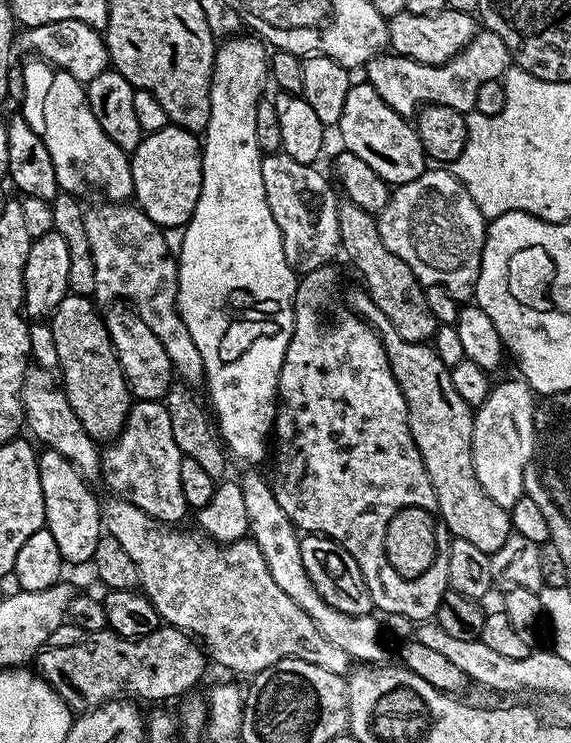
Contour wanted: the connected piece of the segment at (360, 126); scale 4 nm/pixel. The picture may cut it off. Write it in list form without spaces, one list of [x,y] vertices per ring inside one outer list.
[[[353,83],[352,89],[346,94],[346,106],[342,110],[338,131],[340,131],[340,140],[344,143],[341,145],[347,151],[358,154],[358,158],[362,158],[362,162],[368,163],[374,169],[374,174],[378,174],[390,186],[414,182],[414,178],[418,178],[426,170],[424,147],[418,138],[415,127],[402,114],[390,110],[390,106],[386,106],[386,102],[382,102],[378,90],[374,90],[374,86],[370,83]]]

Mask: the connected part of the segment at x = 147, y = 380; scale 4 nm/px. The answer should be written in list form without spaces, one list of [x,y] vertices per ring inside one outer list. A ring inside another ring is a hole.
[[[116,306],[107,313],[108,337],[116,351],[118,362],[122,366],[122,374],[128,383],[128,389],[137,401],[163,401],[174,383],[174,369],[170,362],[170,354],[166,354],[166,346],[154,338],[154,330],[142,322],[142,318],[131,307]]]

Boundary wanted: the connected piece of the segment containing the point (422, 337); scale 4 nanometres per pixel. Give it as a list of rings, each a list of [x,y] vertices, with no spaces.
[[[341,203],[338,210],[338,230],[340,231],[340,247],[343,255],[348,255],[349,262],[356,264],[365,286],[368,287],[368,296],[372,299],[373,306],[388,319],[385,320],[387,327],[393,328],[406,342],[428,344],[435,336],[438,325],[434,314],[430,314],[430,306],[426,302],[425,285],[420,283],[420,279],[413,274],[410,266],[406,266],[406,262],[402,262],[402,258],[398,258],[394,254],[390,254],[390,250],[386,250],[386,246],[378,234],[376,216],[362,210],[357,204]]]

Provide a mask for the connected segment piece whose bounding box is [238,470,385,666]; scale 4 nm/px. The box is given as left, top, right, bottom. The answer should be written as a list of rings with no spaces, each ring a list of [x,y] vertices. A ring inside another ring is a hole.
[[[248,470],[244,477],[239,477],[238,483],[242,490],[242,498],[246,498],[246,518],[248,519],[248,530],[250,539],[262,550],[262,558],[266,558],[266,566],[270,566],[270,574],[274,577],[274,582],[278,582],[282,589],[293,602],[298,602],[306,614],[318,626],[318,630],[328,641],[334,642],[338,650],[346,650],[349,661],[363,662],[372,666],[383,661],[384,644],[380,641],[381,625],[376,625],[375,615],[351,616],[342,614],[330,606],[314,590],[314,582],[306,574],[306,566],[302,566],[302,550],[300,549],[301,537],[298,529],[293,524],[292,519],[278,506],[278,498],[274,498],[272,485],[267,479],[264,480],[256,473],[256,470]]]

